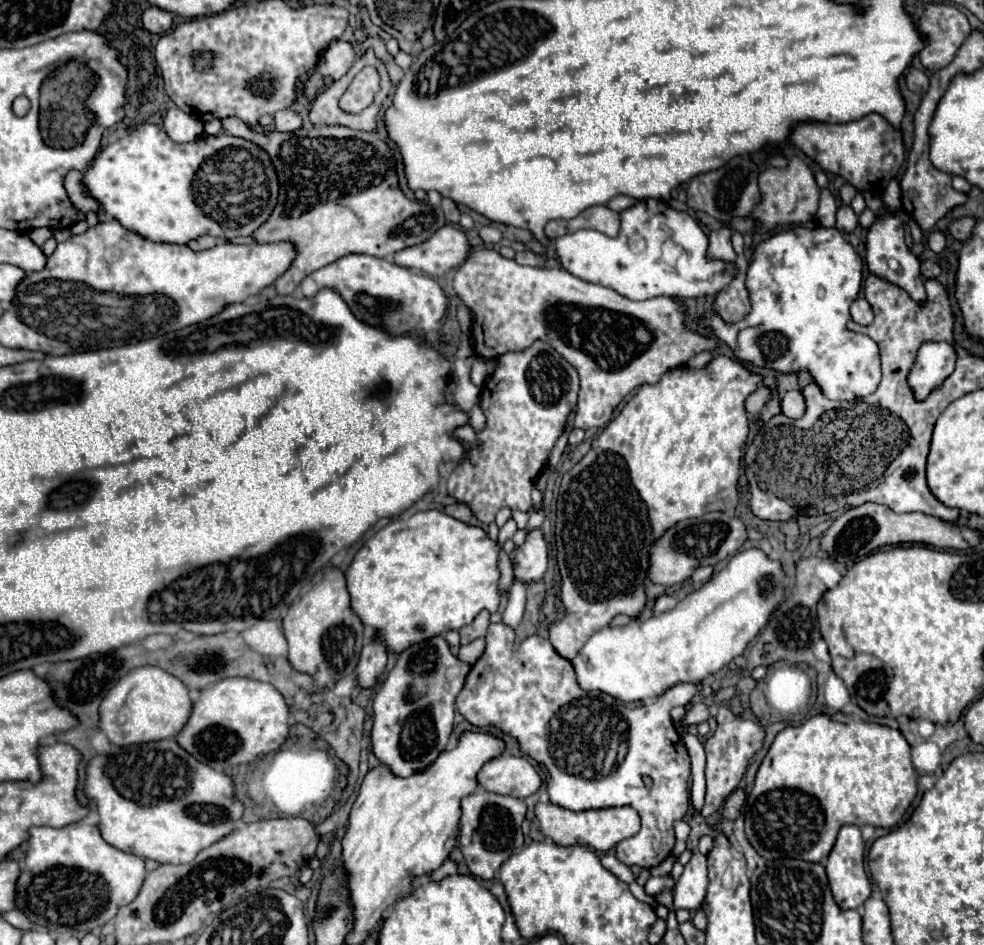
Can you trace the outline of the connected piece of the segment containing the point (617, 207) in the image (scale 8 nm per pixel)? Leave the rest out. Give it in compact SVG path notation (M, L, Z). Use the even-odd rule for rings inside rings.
M616 196L616 198L612 198L606 206L608 206L610 210L614 210L614 212L622 212L624 208L632 206L632 202L636 202L636 200L634 200L634 198L628 198L628 196Z

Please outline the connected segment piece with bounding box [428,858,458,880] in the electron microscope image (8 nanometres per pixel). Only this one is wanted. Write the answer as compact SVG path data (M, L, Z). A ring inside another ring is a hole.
M448 858L448 860L446 860L438 870L434 870L428 878L430 878L430 880L442 880L442 878L446 878L446 876L450 876L450 874L456 874L456 872L458 872L458 864Z

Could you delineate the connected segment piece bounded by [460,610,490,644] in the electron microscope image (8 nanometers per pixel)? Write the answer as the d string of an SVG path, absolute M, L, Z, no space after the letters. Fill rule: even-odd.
M482 610L470 624L460 628L460 636L462 636L460 644L468 644L468 642L472 642L472 640L476 640L480 636L486 636L488 624L490 624L490 612Z

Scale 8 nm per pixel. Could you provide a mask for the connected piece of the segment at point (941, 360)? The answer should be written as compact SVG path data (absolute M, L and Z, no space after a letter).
M948 342L924 344L916 358L916 364L908 376L908 382L916 398L926 398L940 382L952 374L956 352Z

